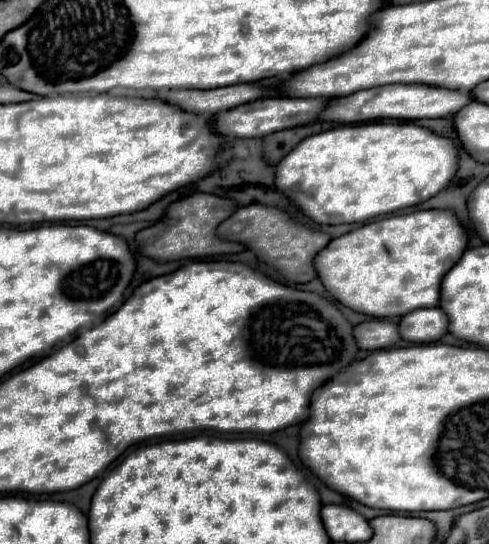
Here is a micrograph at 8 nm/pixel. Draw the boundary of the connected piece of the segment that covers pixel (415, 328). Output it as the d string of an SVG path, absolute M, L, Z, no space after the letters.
M439 307L407 313L399 321L399 333L407 341L433 343L447 333L447 315Z

